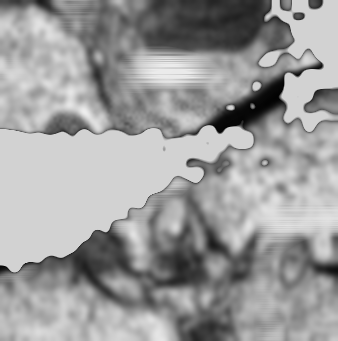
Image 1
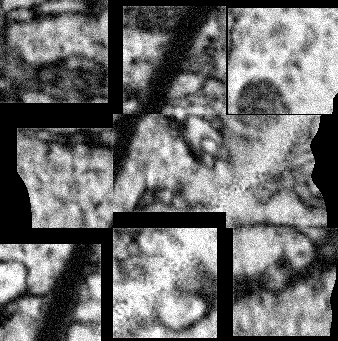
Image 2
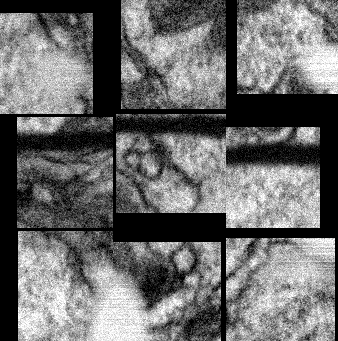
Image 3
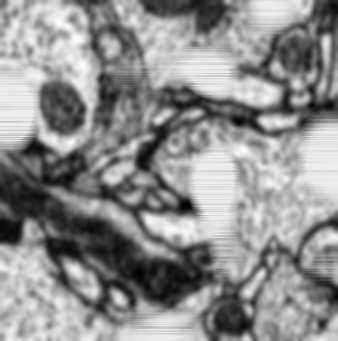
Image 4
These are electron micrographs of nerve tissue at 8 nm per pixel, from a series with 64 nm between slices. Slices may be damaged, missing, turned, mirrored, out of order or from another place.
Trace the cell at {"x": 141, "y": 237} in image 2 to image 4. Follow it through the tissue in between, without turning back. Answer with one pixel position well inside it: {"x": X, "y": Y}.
{"x": 195, "y": 229}

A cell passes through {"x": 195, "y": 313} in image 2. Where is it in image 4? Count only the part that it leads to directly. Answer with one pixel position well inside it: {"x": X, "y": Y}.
{"x": 79, "y": 279}

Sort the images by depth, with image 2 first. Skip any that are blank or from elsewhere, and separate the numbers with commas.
2, 1, 3, 4

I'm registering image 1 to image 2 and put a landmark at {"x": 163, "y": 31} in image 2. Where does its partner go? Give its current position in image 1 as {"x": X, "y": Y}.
{"x": 229, "y": 48}

